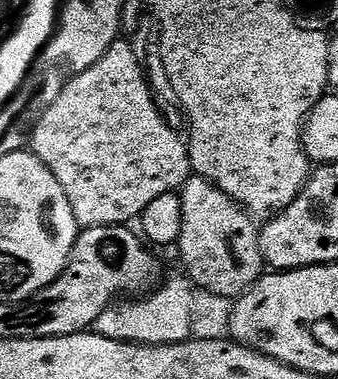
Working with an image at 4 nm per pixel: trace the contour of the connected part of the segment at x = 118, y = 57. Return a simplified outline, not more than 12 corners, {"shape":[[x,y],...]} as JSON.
{"shape":[[118,39],[30,150],[81,229],[136,222],[193,173]]}

